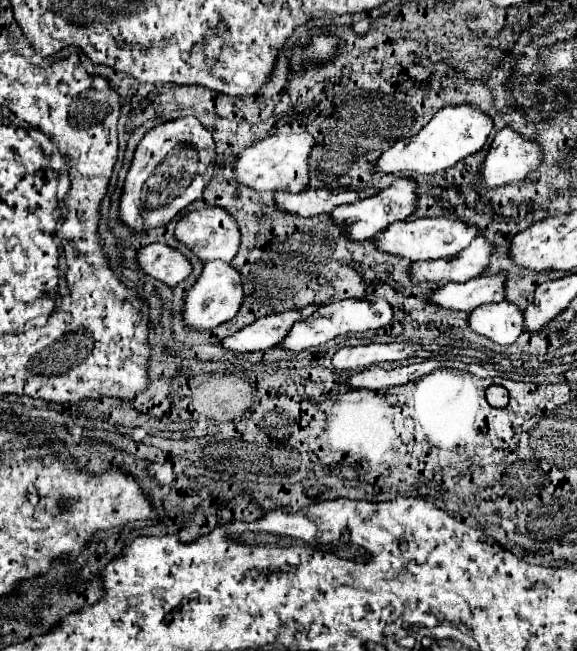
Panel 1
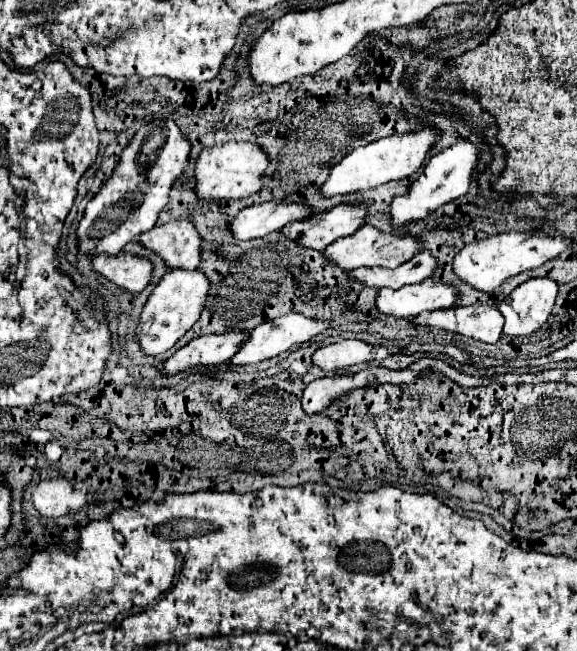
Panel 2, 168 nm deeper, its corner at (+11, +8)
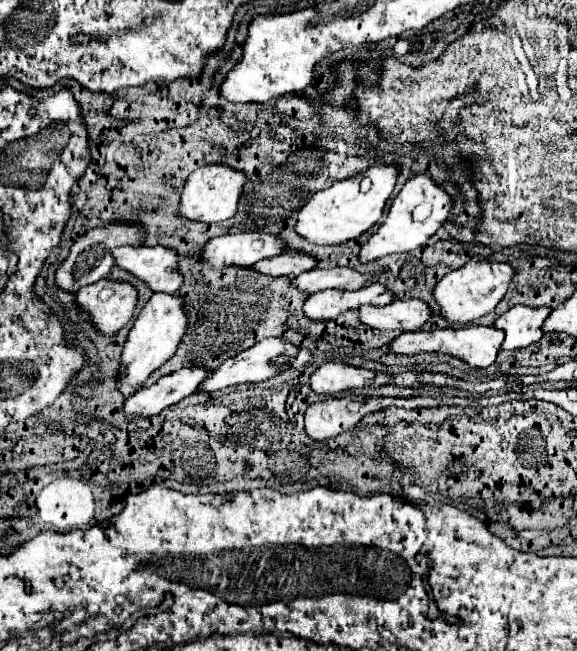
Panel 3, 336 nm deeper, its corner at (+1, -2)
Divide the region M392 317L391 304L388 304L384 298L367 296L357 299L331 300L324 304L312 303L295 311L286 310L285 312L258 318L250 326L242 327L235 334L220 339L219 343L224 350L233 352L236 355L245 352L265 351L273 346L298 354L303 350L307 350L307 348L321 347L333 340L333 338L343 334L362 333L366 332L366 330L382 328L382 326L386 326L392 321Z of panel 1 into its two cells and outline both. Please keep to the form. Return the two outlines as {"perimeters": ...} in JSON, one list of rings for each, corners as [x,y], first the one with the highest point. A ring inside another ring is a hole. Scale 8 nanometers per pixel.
{"perimeters":[[[[375,296],[361,297],[357,299],[347,300],[331,300],[324,304],[319,304],[319,308],[308,319],[298,320],[297,323],[292,324],[288,330],[287,336],[279,344],[278,348],[282,350],[289,350],[294,354],[298,354],[307,348],[315,348],[323,346],[337,336],[347,335],[349,333],[362,333],[366,330],[374,330],[375,328],[382,328],[392,321],[393,310],[391,304],[384,298]]],[[[312,303],[295,311],[286,310],[258,318],[250,326],[242,327],[235,334],[220,339],[219,343],[224,350],[236,355],[268,350],[273,346],[276,347],[276,344],[287,336],[292,324],[297,323],[298,320],[308,319],[317,308],[319,304]]]]}

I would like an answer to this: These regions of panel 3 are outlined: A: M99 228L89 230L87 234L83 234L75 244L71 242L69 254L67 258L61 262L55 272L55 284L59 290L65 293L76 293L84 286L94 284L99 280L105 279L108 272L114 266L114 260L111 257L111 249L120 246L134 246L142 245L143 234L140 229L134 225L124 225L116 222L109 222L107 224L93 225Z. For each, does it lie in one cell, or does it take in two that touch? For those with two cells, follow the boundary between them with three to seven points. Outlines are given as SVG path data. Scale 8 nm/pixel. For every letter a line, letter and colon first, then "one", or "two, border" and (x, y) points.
A: one

